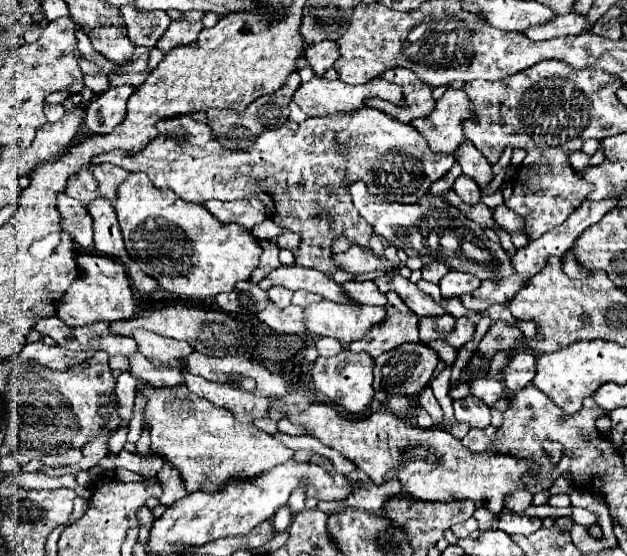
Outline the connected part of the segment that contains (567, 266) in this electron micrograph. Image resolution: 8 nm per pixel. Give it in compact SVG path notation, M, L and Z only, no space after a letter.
M571 250L566 251L562 259L562 269L570 278L583 279L589 275L590 270L577 262Z

